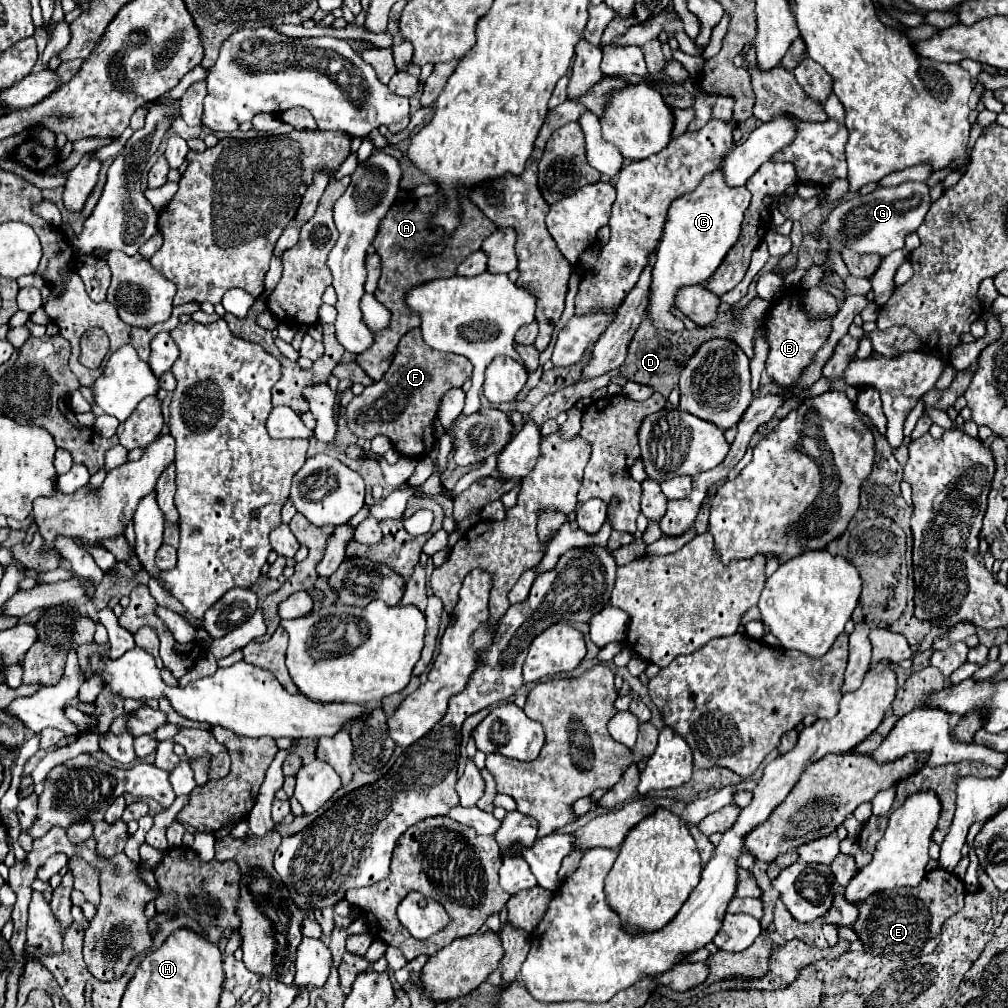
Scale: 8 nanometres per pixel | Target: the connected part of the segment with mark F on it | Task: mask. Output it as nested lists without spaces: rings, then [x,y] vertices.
[[[419,329],[409,331],[397,345],[397,353],[387,369],[387,373],[383,375],[381,381],[365,387],[365,391],[359,397],[353,397],[353,401],[347,407],[339,407],[339,411],[345,413],[347,419],[347,427],[351,429],[351,433],[355,433],[357,437],[363,439],[373,439],[375,435],[387,435],[393,443],[393,447],[407,455],[407,457],[425,457],[433,443],[433,417],[437,415],[441,397],[451,389],[451,387],[461,387],[469,377],[471,377],[473,365],[471,361],[467,361],[467,357],[463,355],[455,355],[455,353],[441,353],[431,349],[423,337],[419,337]]]

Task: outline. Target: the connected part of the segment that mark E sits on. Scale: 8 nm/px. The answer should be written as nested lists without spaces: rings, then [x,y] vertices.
[[[941,867],[929,871],[929,875],[917,887],[897,887],[869,895],[855,907],[859,911],[853,931],[863,943],[869,955],[887,959],[915,959],[931,953],[939,945],[939,931],[947,917],[963,909],[965,883],[955,873]]]

